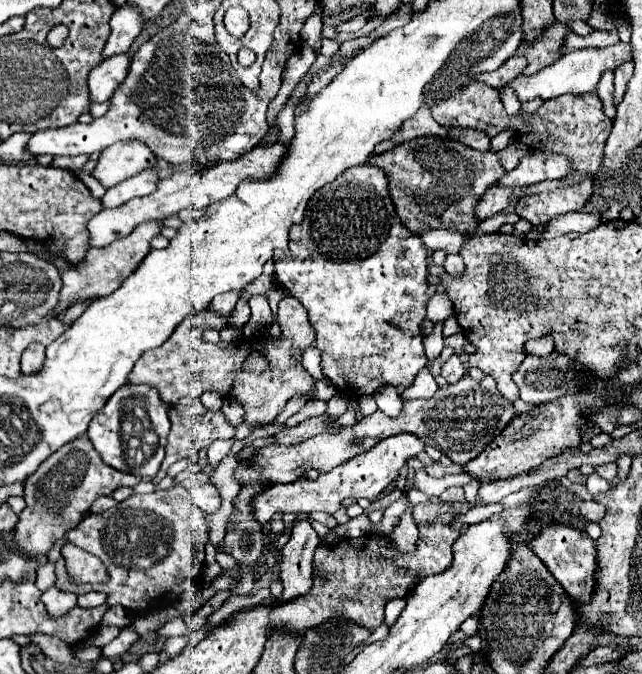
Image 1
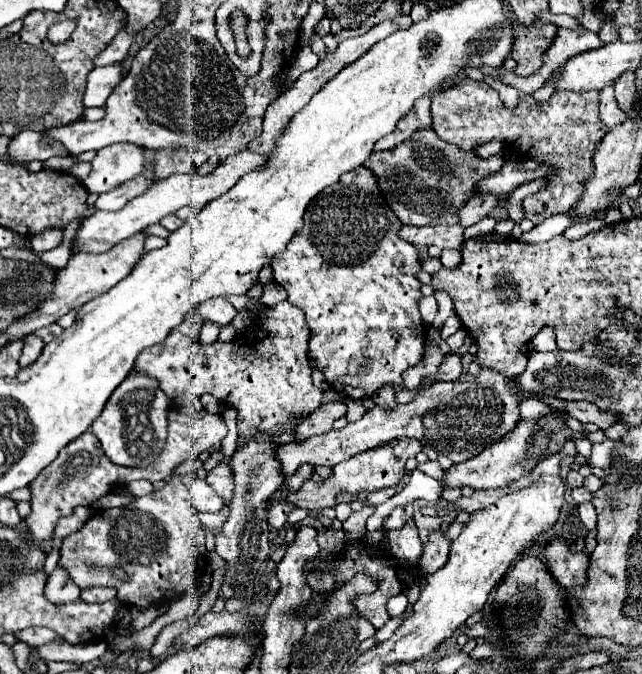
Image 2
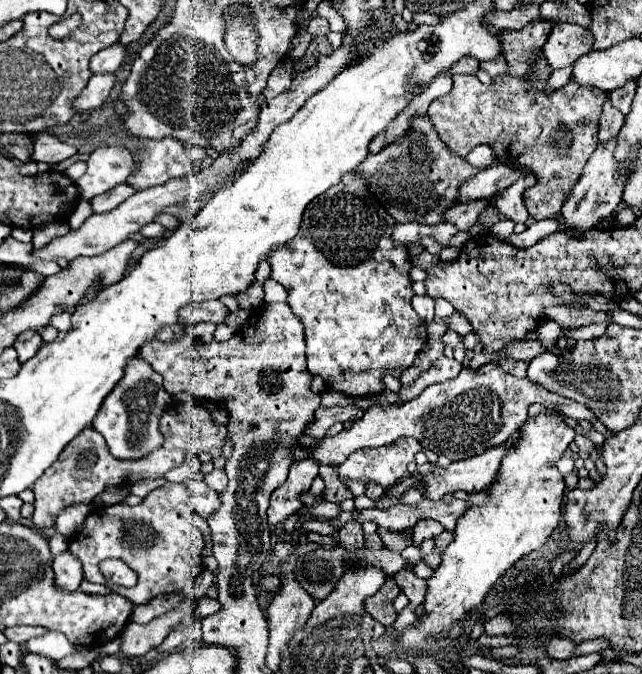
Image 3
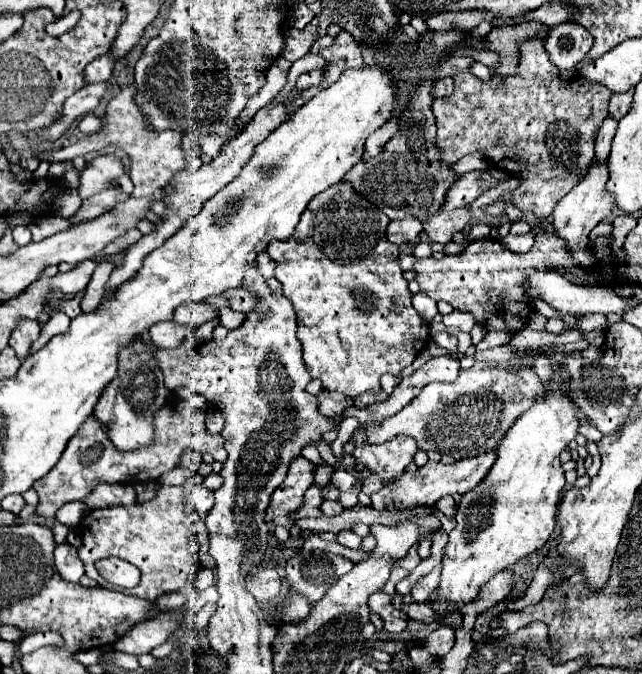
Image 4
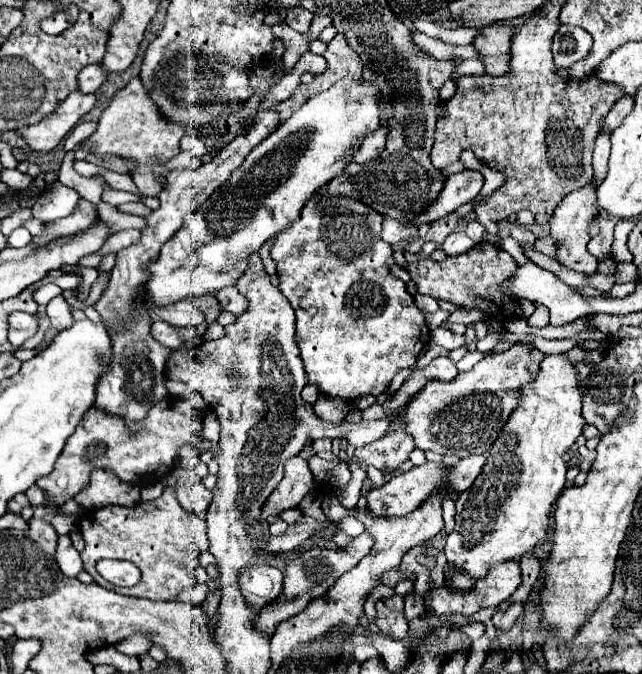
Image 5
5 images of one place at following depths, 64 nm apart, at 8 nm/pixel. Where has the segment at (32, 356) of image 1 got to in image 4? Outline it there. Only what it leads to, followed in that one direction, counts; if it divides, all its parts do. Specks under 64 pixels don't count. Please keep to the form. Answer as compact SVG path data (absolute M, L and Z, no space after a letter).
M22 322L10 338L10 346L16 350L20 360L26 360L30 356L30 348L40 338L40 324L36 322Z

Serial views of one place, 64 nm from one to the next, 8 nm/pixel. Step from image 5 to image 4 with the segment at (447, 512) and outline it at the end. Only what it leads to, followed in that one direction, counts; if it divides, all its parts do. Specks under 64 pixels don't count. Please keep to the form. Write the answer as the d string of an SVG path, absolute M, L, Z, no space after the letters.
M452 496L441 498L435 505L439 510L442 510L446 516L450 516L450 518L456 514L456 502Z

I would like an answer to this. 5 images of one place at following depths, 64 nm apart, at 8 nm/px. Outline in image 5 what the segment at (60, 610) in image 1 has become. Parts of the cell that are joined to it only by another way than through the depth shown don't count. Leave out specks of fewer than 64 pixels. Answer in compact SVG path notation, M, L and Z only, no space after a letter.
M68 536L58 538L58 548L56 548L56 562L66 578L76 578L84 568L82 568L82 558L78 550L72 546Z

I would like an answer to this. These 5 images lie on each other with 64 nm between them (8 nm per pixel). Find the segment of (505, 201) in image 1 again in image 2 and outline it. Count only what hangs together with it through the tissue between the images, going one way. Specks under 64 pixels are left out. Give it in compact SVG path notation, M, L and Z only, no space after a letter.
M476 194L472 198L472 202L468 202L468 206L464 206L460 210L460 222L462 226L472 226L478 220L486 218L496 206L502 204L502 198L498 194Z

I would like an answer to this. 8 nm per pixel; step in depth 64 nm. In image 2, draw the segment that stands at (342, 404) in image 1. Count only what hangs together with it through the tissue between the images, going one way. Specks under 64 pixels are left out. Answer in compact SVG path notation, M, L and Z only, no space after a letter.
M328 402L322 404L318 410L314 410L308 418L304 418L304 422L298 424L298 428L292 432L292 436L296 440L306 440L314 434L322 434L328 432L332 426L332 422L340 416L346 416L346 404L336 404L336 402Z

